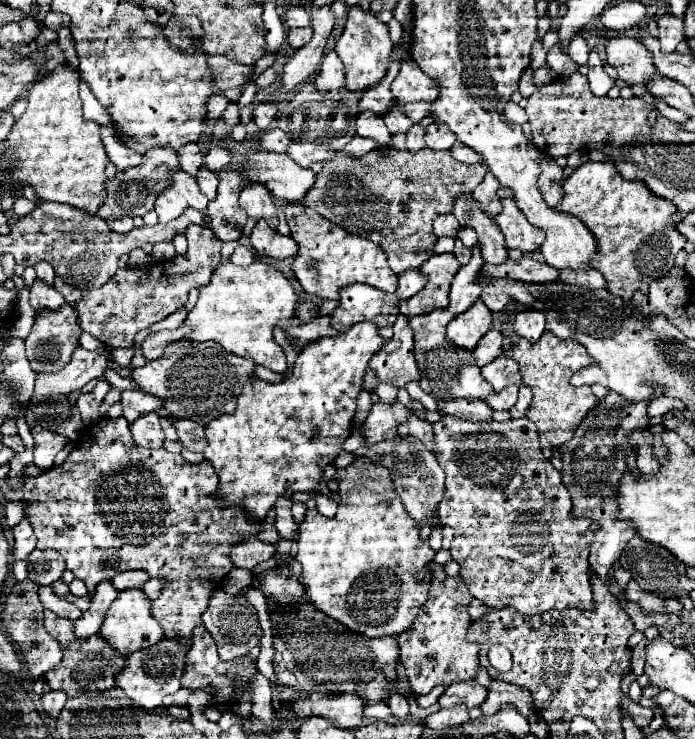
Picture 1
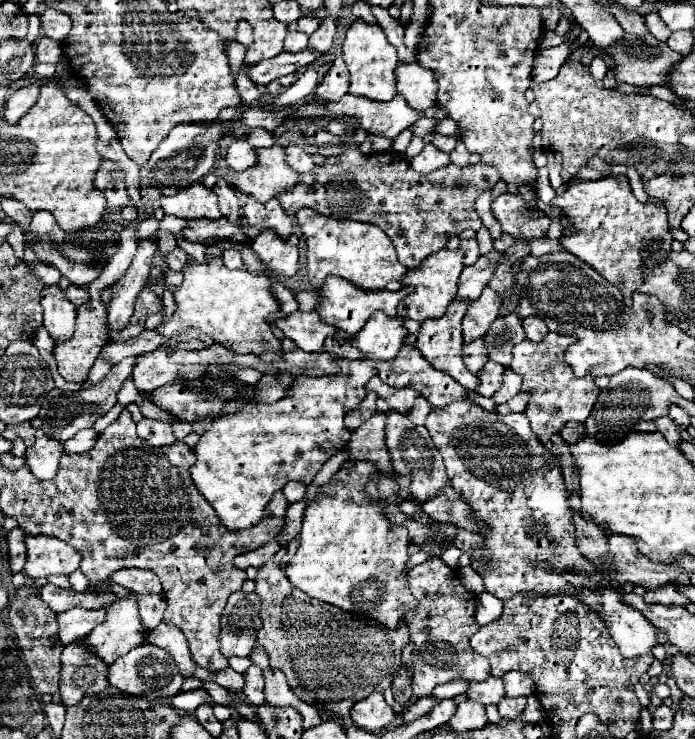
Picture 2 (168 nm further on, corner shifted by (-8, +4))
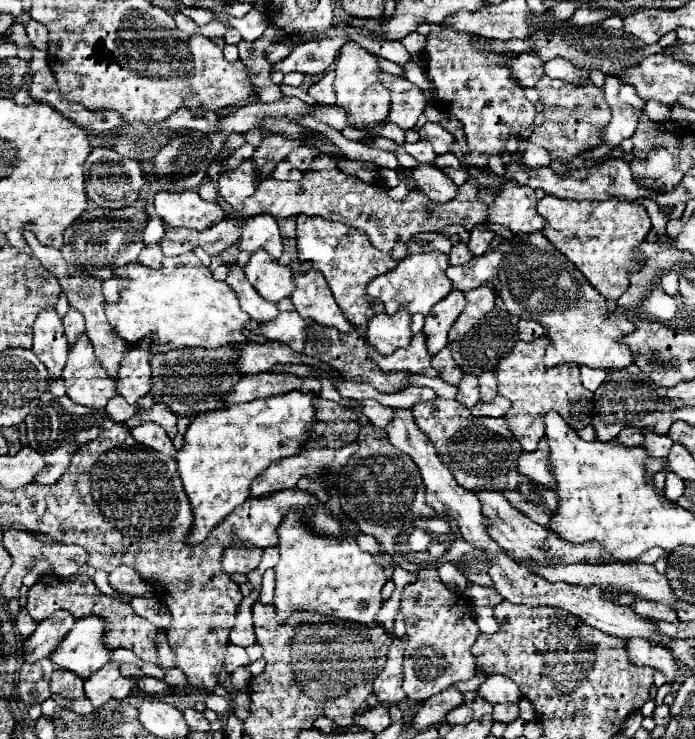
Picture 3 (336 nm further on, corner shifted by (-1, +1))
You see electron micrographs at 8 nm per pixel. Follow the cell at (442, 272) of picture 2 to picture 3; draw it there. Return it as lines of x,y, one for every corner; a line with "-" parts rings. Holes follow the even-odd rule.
427,252
427,254
409,254
407,258
403,258
395,270
373,278
367,284
367,294
381,300
385,304
385,312
387,314
395,314
397,310
405,308
409,314
423,314
427,316
427,312
431,312
433,304
437,304
439,300
443,300
451,288
453,282
445,276
445,270
449,266
449,256
443,252

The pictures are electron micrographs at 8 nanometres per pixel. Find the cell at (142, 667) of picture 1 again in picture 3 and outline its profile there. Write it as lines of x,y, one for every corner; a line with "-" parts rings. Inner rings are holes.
119,662
105,664
99,672
85,680
85,694
93,706
103,706
107,700
123,700
139,692
137,678
121,676

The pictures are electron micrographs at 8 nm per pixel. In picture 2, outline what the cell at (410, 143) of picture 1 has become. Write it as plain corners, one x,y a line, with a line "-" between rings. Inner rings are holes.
426,143
422,153
416,155
414,159
410,159
410,167
418,173
432,173
432,171
448,167
448,165
450,165
450,155
436,149
432,143

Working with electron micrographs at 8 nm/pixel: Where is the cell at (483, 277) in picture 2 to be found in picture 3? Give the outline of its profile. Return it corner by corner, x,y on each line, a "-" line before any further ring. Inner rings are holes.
451,290
447,294
447,298
443,298
439,304
435,304
435,308
431,308
431,312
425,316
425,336
427,336
427,348
431,354
437,354
439,350
443,350
449,340
447,334
455,322
455,318
463,312
465,308
465,292
463,290

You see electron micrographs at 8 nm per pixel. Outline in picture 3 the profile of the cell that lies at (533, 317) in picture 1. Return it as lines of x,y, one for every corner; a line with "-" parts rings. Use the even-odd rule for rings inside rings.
519,320
517,330
519,330
519,338
525,342
533,342
535,338
541,338
545,334
543,326
537,322
531,322
531,320

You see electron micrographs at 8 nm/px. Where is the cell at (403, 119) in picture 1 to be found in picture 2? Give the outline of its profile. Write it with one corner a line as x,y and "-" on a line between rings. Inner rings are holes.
420,117
414,125
412,131
416,137
426,137
430,133
436,133
436,119
428,119
428,117

